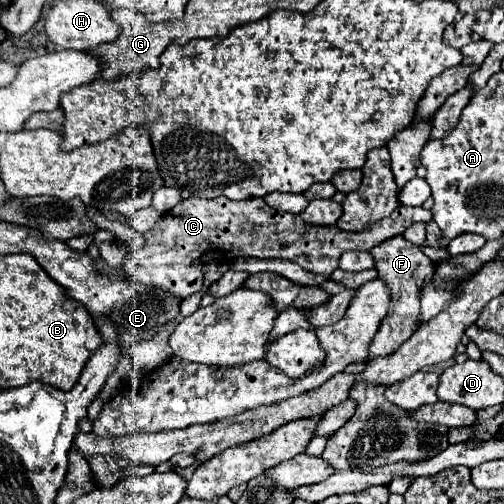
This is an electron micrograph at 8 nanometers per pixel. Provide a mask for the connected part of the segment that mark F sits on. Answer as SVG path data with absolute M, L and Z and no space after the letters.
M397 235L393 239L383 241L381 245L375 245L373 251L369 251L375 261L375 269L379 271L379 279L389 287L391 291L391 303L385 319L381 321L381 327L377 335L373 337L373 343L369 347L369 359L373 357L385 357L401 347L417 329L417 315L419 315L419 287L423 281L429 281L435 273L435 265L429 257L425 257L419 247L409 243L403 235Z

